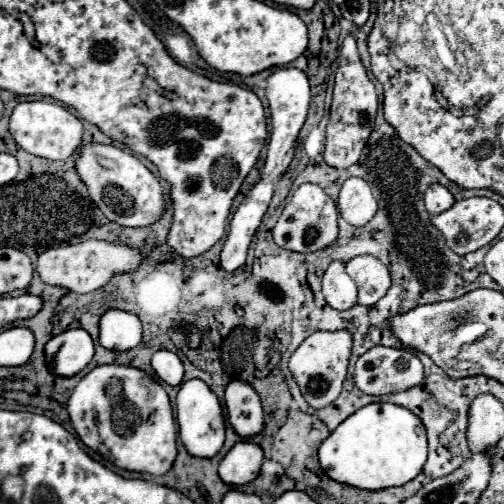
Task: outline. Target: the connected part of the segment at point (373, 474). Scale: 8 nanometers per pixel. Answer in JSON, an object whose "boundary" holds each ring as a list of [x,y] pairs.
{"boundary":[[[372,402],[348,416],[318,448],[324,472],[340,482],[362,490],[404,486],[416,478],[426,462],[428,442],[422,420],[404,406]]]}

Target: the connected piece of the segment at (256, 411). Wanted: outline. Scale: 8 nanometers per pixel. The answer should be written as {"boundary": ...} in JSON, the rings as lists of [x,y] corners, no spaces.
{"boundary":[[[232,380],[226,386],[226,406],[228,406],[228,418],[234,430],[246,438],[254,436],[262,430],[264,420],[262,420],[262,404],[260,396],[252,386],[240,380]]]}

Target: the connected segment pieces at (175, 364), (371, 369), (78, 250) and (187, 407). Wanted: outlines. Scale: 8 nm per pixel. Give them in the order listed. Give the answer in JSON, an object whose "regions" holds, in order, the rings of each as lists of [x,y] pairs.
{"regions":[[[[158,350],[152,356],[152,368],[160,376],[160,380],[168,382],[170,386],[178,386],[184,376],[184,364],[178,354],[168,350]]],[[[374,346],[364,352],[356,362],[354,372],[356,386],[366,394],[392,394],[400,390],[408,390],[424,380],[424,368],[420,358],[408,348],[388,348],[388,346]]],[[[88,240],[74,246],[48,248],[46,252],[40,254],[35,270],[46,284],[62,286],[78,294],[88,294],[102,288],[116,274],[138,270],[142,262],[144,262],[144,254],[138,248],[100,242],[100,240]]],[[[198,378],[186,380],[180,384],[178,398],[176,398],[176,420],[180,428],[180,440],[184,442],[186,450],[198,458],[212,458],[220,452],[224,444],[224,430],[226,422],[222,416],[222,406],[218,396],[210,390],[210,386]]]]}

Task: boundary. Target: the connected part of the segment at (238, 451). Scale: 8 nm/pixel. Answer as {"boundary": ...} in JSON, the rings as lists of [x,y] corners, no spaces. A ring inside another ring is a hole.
{"boundary":[[[240,440],[220,462],[218,474],[226,484],[242,486],[252,482],[260,474],[260,466],[264,462],[264,452],[256,442]]]}

